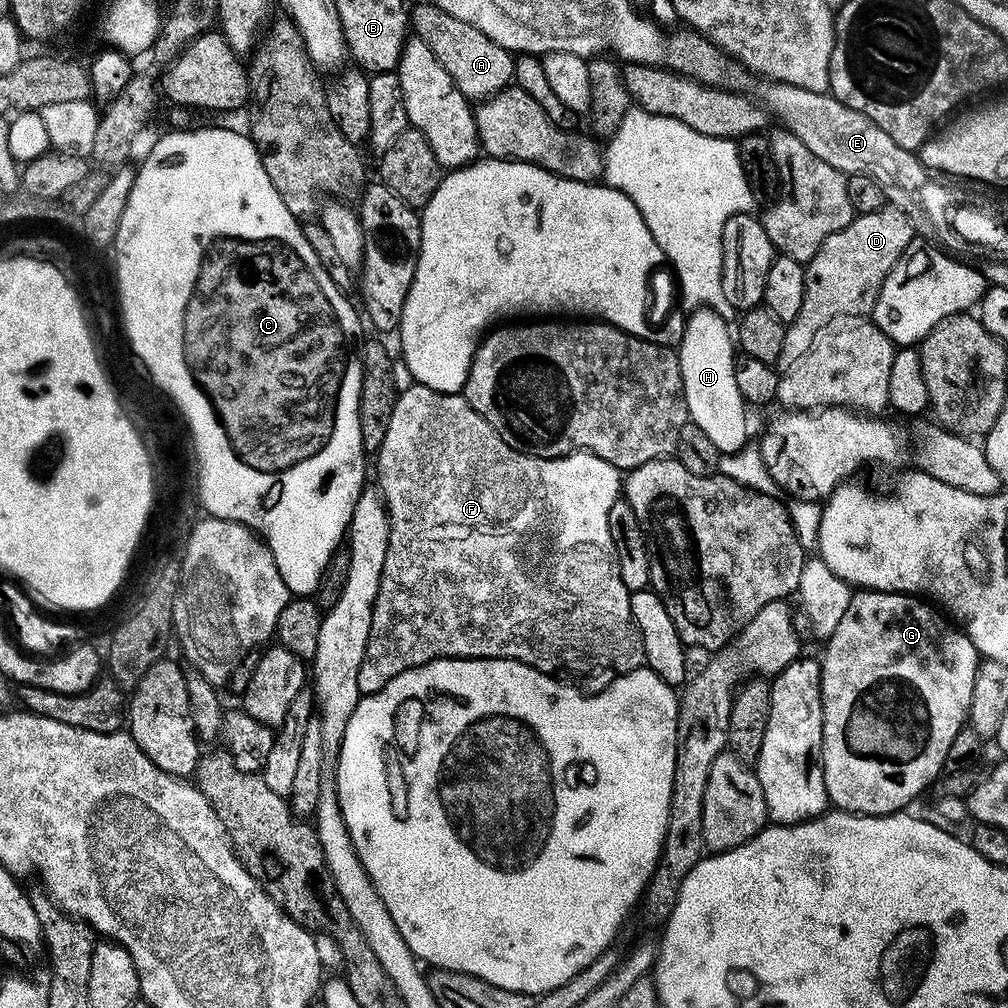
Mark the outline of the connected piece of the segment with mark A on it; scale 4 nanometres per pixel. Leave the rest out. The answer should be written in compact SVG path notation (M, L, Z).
M420 2L411 5L410 28L418 39L426 42L430 50L434 50L434 58L442 62L446 74L450 74L450 78L456 83L456 88L462 90L462 94L467 96L469 101L487 100L489 96L513 83L516 74L513 53L507 48L498 46L498 42L486 38L486 34L470 26L470 22L462 22L426 2Z

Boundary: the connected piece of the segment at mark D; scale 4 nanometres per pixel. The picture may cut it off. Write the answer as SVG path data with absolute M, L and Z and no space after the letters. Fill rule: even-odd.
M893 206L874 210L874 214L856 216L850 226L838 230L838 234L830 234L805 267L806 298L802 298L798 318L785 327L779 367L786 369L798 362L802 354L812 349L821 328L835 316L868 316L876 304L886 274L890 274L894 262L898 262L912 239L914 233L910 218Z

